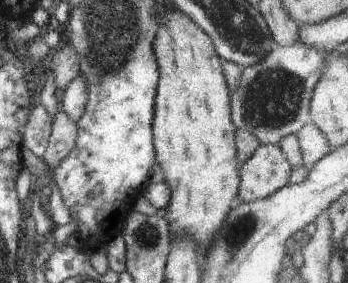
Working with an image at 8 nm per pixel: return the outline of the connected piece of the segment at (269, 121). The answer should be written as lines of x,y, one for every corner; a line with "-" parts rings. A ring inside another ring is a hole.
299,43
294,46
274,46
259,63
242,66
239,83
230,92
230,112
234,127
249,132
261,144
279,145
283,137
296,134
304,125
311,123
311,96
328,53

